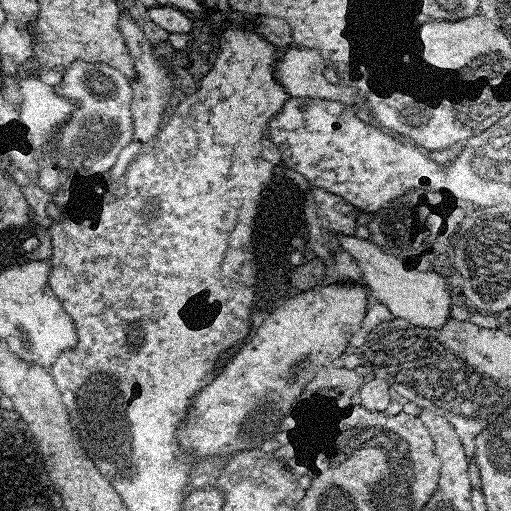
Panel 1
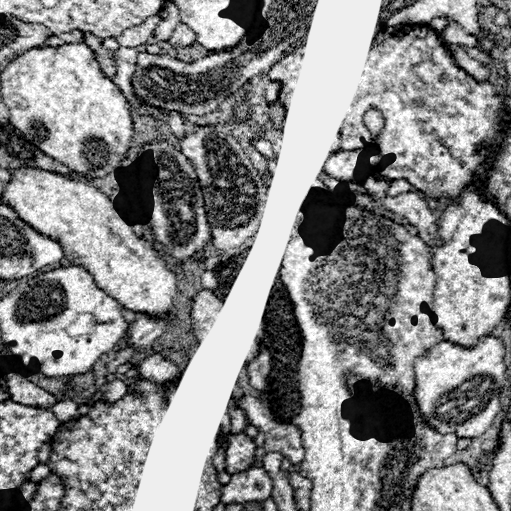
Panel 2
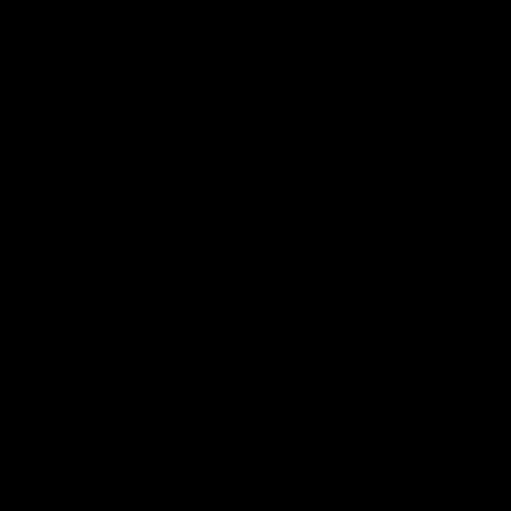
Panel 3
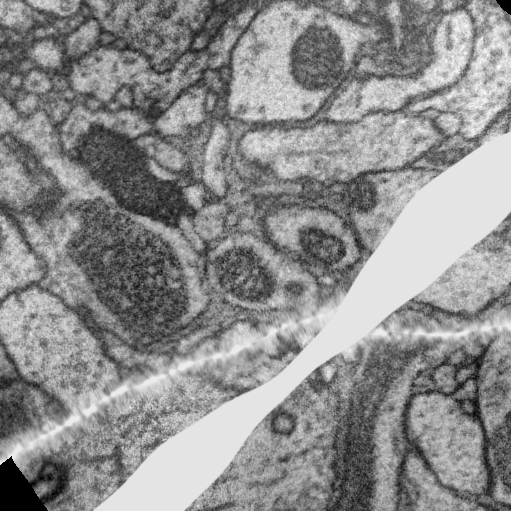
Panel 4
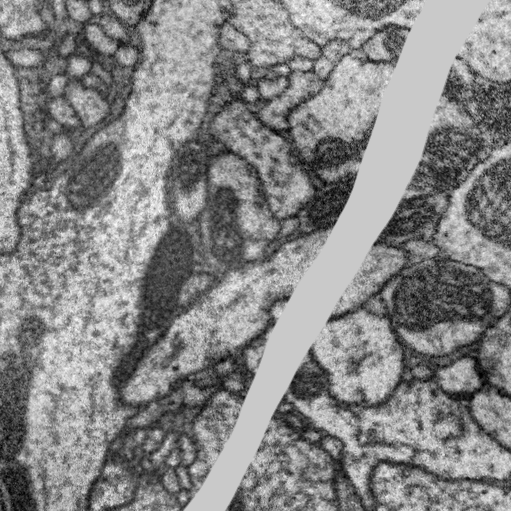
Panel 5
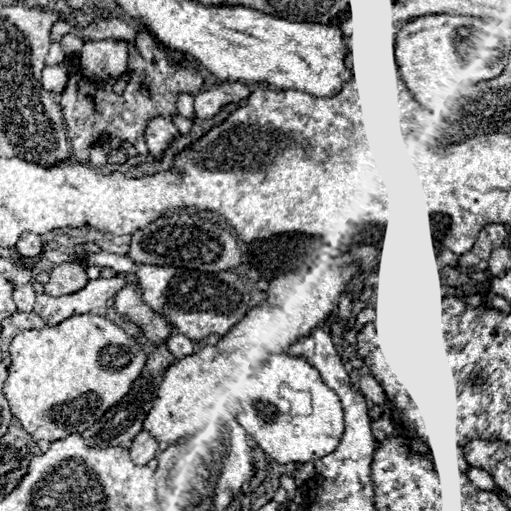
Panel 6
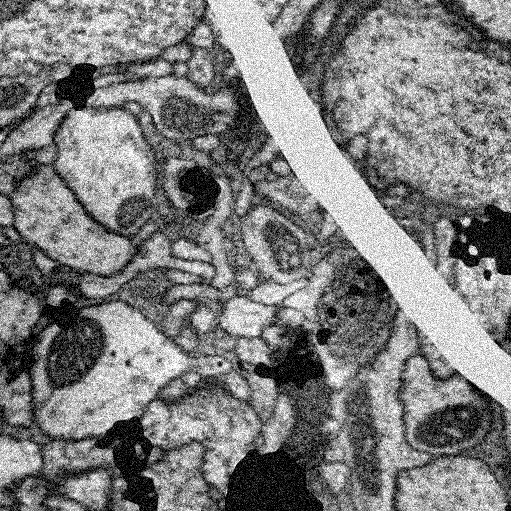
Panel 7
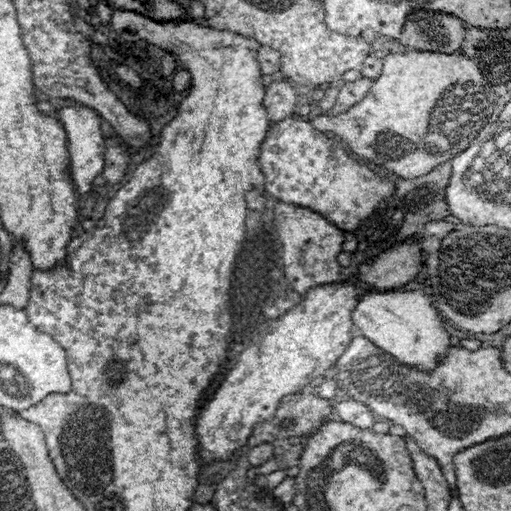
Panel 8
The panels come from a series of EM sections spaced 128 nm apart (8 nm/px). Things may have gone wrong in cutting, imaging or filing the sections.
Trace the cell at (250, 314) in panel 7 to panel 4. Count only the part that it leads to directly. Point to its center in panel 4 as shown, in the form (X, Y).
(215, 146)

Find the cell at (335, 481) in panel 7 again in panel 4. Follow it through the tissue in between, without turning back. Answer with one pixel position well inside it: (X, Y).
(24, 103)

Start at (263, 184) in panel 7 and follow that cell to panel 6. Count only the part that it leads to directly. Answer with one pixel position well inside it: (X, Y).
(159, 131)

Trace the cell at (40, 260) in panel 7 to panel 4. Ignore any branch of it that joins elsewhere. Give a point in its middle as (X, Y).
(497, 73)

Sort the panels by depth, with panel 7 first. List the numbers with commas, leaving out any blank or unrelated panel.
7, 4, 2, 6, 5, 8, 1

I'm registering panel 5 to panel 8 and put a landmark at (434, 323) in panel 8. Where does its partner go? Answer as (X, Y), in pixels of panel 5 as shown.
(384, 343)

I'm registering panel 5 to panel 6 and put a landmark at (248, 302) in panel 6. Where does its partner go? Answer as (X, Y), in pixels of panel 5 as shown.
(218, 265)

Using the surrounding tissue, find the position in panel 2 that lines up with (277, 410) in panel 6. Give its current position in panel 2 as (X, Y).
(59, 308)

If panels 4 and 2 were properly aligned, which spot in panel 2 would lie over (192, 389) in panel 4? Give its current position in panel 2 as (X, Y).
(421, 171)

